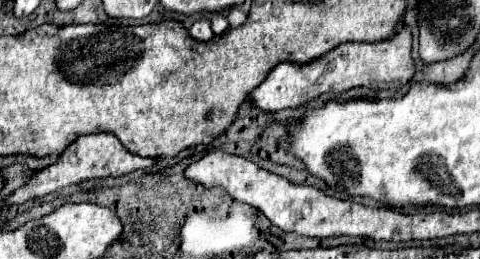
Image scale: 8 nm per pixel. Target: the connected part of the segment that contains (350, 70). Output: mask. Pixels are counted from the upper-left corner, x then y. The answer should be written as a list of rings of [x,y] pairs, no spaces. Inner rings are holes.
[[[402,30],[400,34],[388,40],[382,40],[382,42],[342,44],[308,64],[280,62],[278,66],[270,70],[266,80],[252,92],[252,100],[264,112],[278,112],[282,108],[294,108],[294,106],[306,104],[324,92],[344,92],[354,86],[398,90],[414,74],[414,62],[410,58],[410,44],[412,44],[410,32]]]

